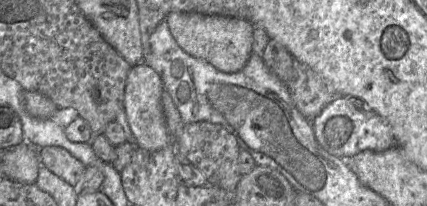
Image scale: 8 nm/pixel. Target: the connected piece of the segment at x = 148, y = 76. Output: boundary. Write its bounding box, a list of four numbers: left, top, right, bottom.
[124,63,171,152]

